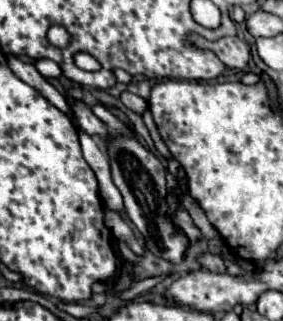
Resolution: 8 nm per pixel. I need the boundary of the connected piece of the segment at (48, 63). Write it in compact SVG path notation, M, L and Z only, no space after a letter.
M37 60L35 66L41 72L41 76L45 76L45 78L59 78L61 76L61 68L53 60Z

